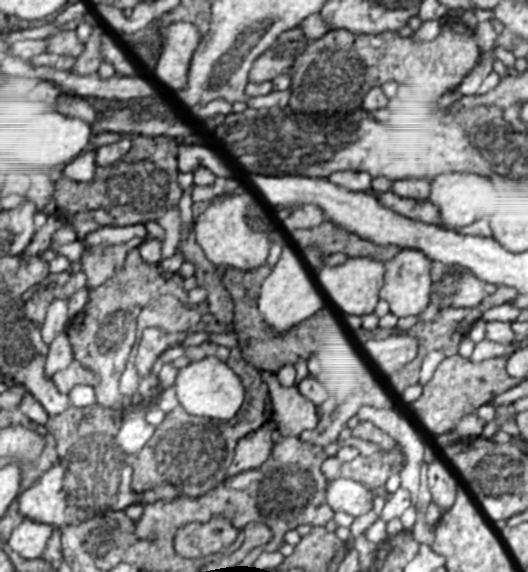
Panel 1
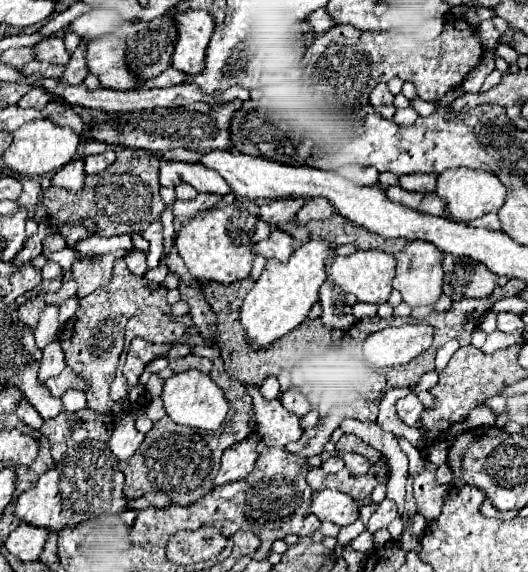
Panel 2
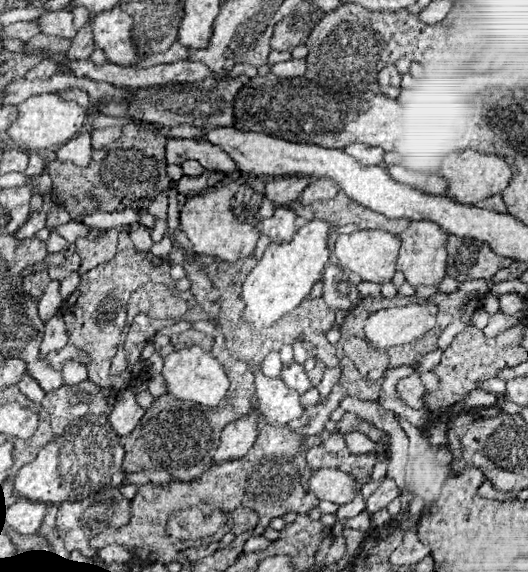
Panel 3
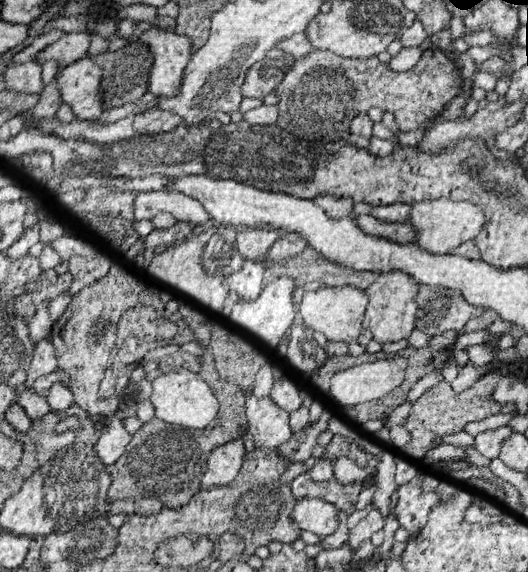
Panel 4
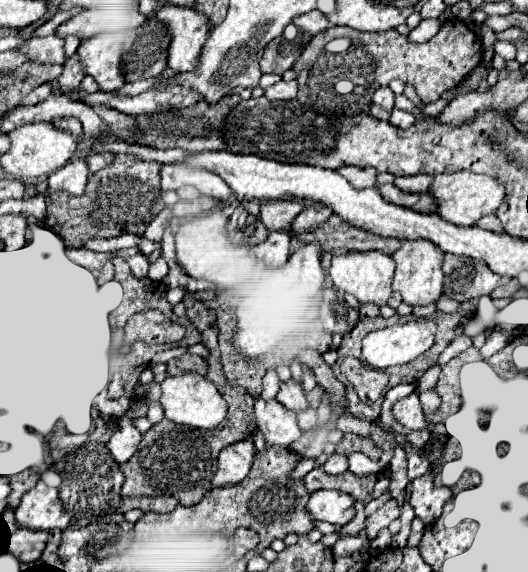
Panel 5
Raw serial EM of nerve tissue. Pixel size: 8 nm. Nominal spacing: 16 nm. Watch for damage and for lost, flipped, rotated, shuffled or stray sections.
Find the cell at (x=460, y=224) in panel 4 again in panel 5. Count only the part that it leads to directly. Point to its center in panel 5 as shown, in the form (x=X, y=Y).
(x=464, y=198)

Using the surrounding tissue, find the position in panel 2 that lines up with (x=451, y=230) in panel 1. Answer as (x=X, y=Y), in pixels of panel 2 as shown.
(x=461, y=223)

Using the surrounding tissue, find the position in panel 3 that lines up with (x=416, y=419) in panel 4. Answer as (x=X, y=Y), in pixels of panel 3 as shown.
(x=447, y=365)

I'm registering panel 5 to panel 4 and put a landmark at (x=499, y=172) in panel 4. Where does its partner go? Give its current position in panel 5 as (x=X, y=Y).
(x=520, y=144)

